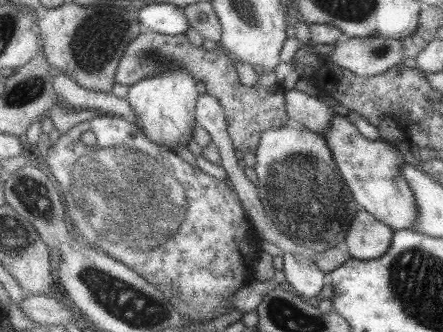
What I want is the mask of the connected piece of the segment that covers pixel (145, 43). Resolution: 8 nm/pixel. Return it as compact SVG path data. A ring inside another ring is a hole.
M145 32L131 40L118 63L114 83L128 88L143 78L150 78L155 73L185 68L192 74L196 82L205 85L205 91L213 96L225 112L227 134L233 149L242 154L254 153L263 131L269 128L281 128L290 125L285 113L284 92L275 84L269 88L258 88L256 85L242 86L237 79L234 64L217 46L214 50L203 50L191 45L184 34L176 36Z

